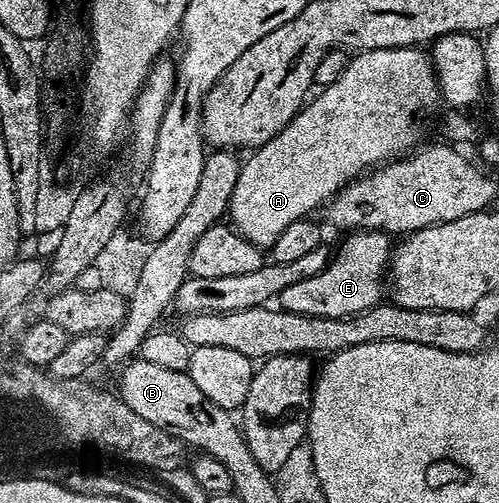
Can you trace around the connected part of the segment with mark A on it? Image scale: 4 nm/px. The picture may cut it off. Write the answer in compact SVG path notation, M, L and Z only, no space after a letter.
M421 47L358 52L348 58L338 78L320 91L322 93L302 107L291 123L275 135L275 139L257 146L246 156L249 158L241 161L239 179L235 179L235 189L231 191L227 217L234 230L252 245L273 245L290 223L308 218L312 209L328 202L348 181L354 181L370 169L410 152L422 140L421 116L439 104L436 71L430 54Z

